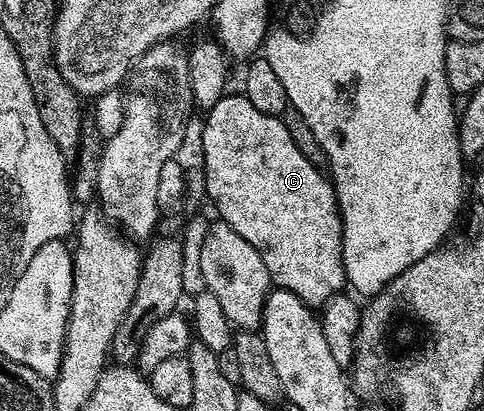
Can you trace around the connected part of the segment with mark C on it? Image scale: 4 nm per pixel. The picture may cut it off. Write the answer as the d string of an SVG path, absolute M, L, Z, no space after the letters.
M226 95L222 99L218 99L218 103L214 103L214 107L207 110L203 123L207 200L211 204L216 204L216 209L220 212L217 213L219 220L225 221L230 227L234 227L234 231L238 231L238 235L242 235L242 239L246 239L246 243L250 243L250 247L254 247L254 251L258 251L258 255L262 255L262 263L266 263L266 271L270 271L270 279L275 288L285 289L294 295L298 295L298 299L302 299L302 303L307 305L313 307L324 306L331 297L335 297L346 285L344 280L344 256L342 255L342 239L344 236L342 235L342 223L340 222L340 208L336 202L335 185L325 176L317 162L306 159L306 155L302 155L302 151L296 146L296 141L290 135L288 128L285 127L283 120L280 117L262 115L262 111L258 111L258 107L254 107L254 103L250 103L248 97Z

